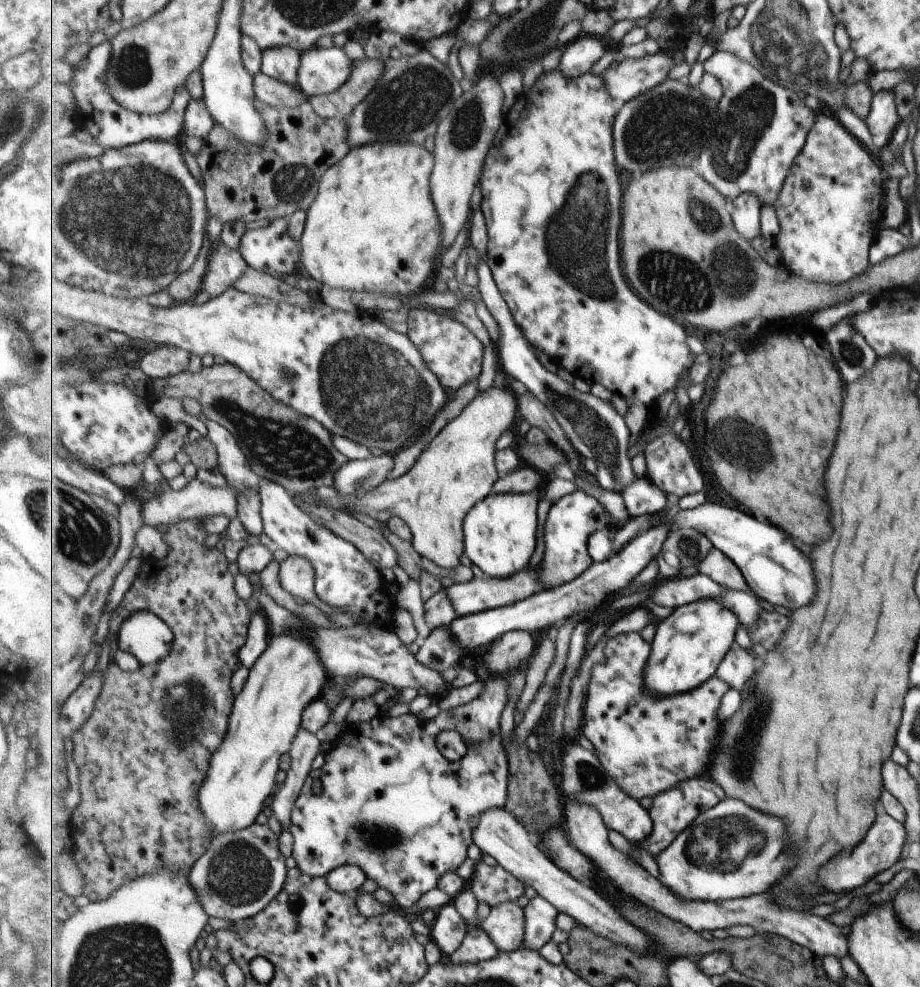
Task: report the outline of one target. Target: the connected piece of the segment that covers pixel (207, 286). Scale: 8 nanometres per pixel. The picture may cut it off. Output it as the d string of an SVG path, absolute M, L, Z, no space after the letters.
M223 243L213 247L212 251L208 257L208 269L202 288L210 298L219 298L229 288L233 288L233 282L249 270L249 264L239 249L233 250Z

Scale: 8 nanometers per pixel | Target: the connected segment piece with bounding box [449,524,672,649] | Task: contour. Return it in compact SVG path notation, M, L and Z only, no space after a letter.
M667 524L650 528L645 534L637 534L631 544L624 545L621 548L619 554L615 554L615 556L611 554L611 558L605 560L605 562L594 563L571 583L563 584L555 589L549 588L549 590L541 591L532 597L525 598L524 601L518 601L514 605L506 605L470 616L459 617L449 628L463 649L475 649L479 646L487 646L509 630L517 630L517 628L540 630L541 628L547 628L547 626L551 627L551 624L558 627L563 624L563 620L567 620L569 616L575 616L575 614L579 614L577 619L582 620L581 616L586 618L591 610L595 611L595 608L599 608L599 604L603 600L607 602L609 594L619 592L621 588L625 589L629 580L633 580L645 566L649 567L649 564L658 558L671 530L671 526L667 526Z

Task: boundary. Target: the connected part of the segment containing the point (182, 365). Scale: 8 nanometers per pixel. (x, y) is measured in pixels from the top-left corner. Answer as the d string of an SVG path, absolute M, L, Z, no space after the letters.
M173 345L163 346L147 352L138 364L150 380L169 378L188 370L191 353Z

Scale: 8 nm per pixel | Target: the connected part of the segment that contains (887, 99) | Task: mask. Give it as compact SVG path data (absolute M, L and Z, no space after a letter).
M892 86L873 94L864 124L874 141L886 140L887 134L892 133L899 122L901 120L896 114Z

